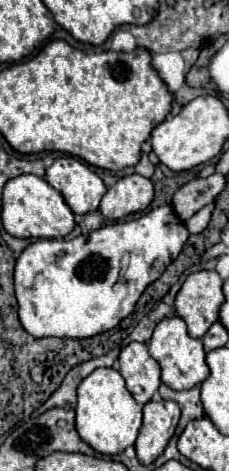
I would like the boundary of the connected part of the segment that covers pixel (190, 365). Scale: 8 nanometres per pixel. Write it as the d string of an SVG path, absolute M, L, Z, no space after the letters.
M180 316L162 320L152 334L150 340L150 354L162 368L162 382L170 386L172 390L190 390L192 386L204 382L210 374L210 368L206 364L206 352L200 338L192 338L186 330L186 322Z

